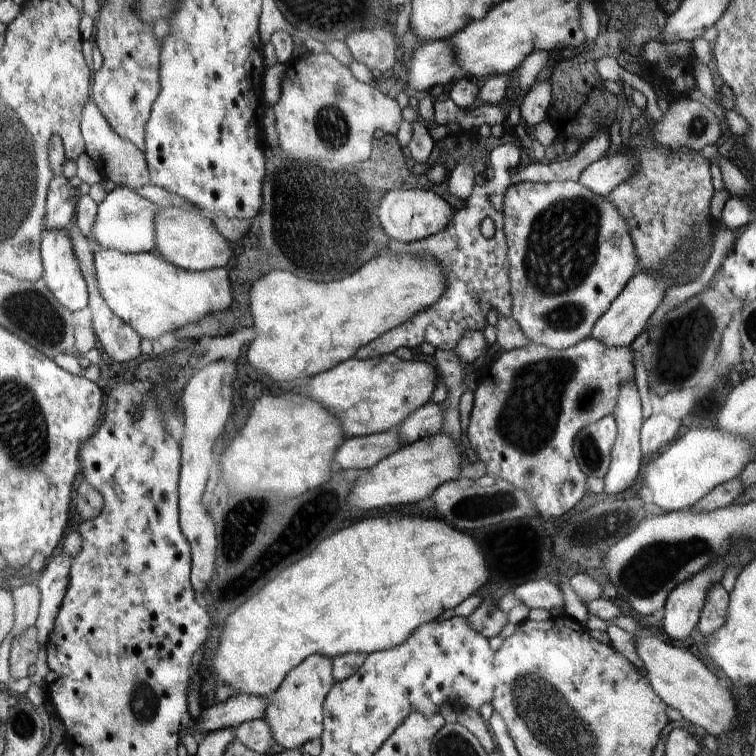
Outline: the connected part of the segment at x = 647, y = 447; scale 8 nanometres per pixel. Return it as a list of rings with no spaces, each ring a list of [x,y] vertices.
[[[667,414],[652,415],[643,422],[640,431],[641,453],[644,461],[649,461],[652,454],[660,452],[662,446],[672,442],[680,430],[680,421]]]

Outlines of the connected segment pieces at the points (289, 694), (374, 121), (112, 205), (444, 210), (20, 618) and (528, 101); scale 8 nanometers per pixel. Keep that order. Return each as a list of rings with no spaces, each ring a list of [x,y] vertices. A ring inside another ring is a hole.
[[[349,653],[330,658],[313,655],[302,664],[294,667],[282,681],[282,684],[267,697],[268,706],[262,720],[268,723],[275,743],[286,750],[300,749],[308,741],[320,739],[323,734],[323,713],[326,696],[335,682],[347,680],[362,667],[368,655]]]
[[[307,51],[300,57],[293,55],[291,60],[284,64],[284,68],[286,74],[280,84],[280,100],[276,100],[273,109],[279,148],[282,148],[286,156],[300,158],[300,160],[312,160],[312,158],[334,160],[340,162],[342,166],[351,166],[370,158],[376,130],[392,135],[398,132],[402,114],[396,100],[380,92],[376,83],[368,85],[359,82],[348,67],[329,53],[313,54]]]
[[[118,187],[107,194],[97,206],[96,220],[92,224],[92,240],[103,249],[112,249],[124,254],[151,253],[156,250],[154,216],[158,206],[136,194],[134,189]]]
[[[415,187],[394,188],[382,198],[378,214],[380,214],[382,229],[389,239],[410,243],[425,240],[427,237],[442,232],[450,224],[454,209],[444,198],[427,188],[423,187],[420,190]]]
[[[37,583],[25,584],[11,591],[15,606],[15,623],[12,634],[21,635],[29,626],[34,626],[39,613],[41,594]]]
[[[550,80],[536,82],[527,93],[520,107],[520,122],[535,127],[547,120],[548,109],[552,98],[552,84]]]

